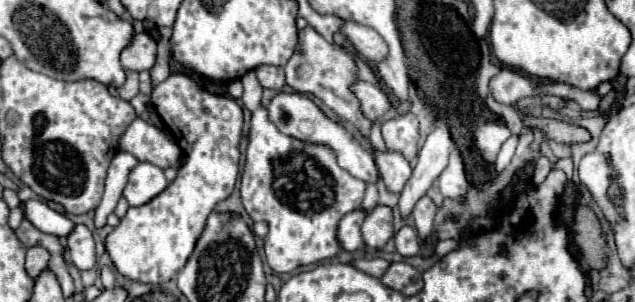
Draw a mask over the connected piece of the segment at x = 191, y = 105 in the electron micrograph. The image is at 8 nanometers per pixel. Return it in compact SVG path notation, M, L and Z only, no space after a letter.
M173 73L153 87L151 103L183 151L177 177L165 191L141 207L129 207L127 215L107 237L105 249L121 275L141 283L165 283L187 263L205 221L215 205L227 199L239 175L239 141L243 111L235 99L205 91L185 73Z

